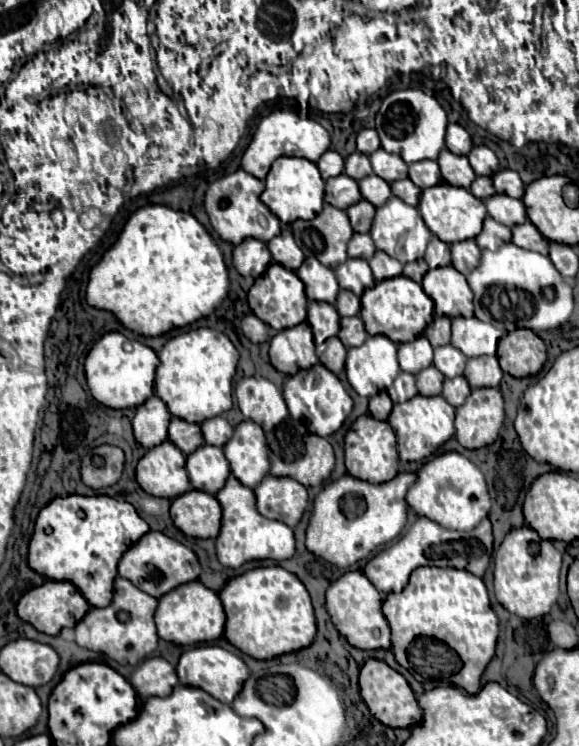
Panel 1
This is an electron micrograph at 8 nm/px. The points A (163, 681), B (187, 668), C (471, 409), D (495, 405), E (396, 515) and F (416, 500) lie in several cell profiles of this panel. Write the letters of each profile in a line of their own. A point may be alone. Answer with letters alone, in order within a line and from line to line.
A
B
C D
E
F

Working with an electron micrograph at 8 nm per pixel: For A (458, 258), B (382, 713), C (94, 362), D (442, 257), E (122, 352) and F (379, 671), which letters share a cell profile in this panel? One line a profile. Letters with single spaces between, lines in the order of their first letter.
A
B F
C E
D

